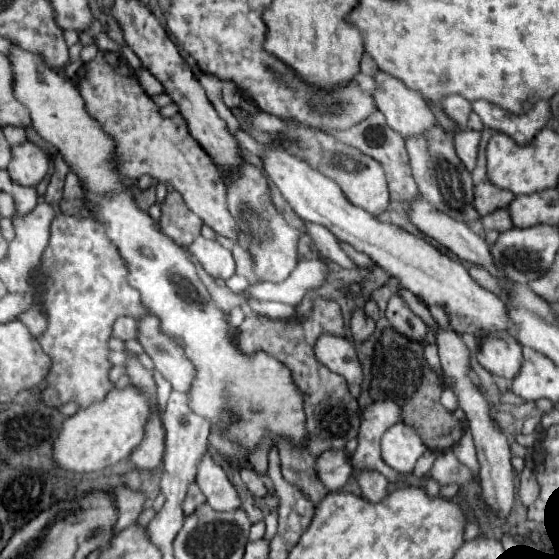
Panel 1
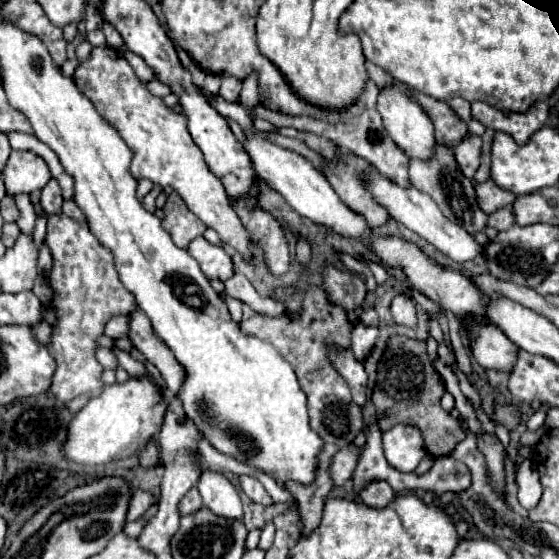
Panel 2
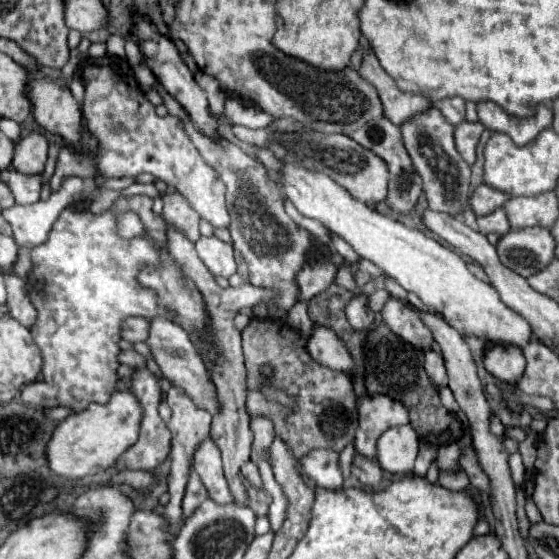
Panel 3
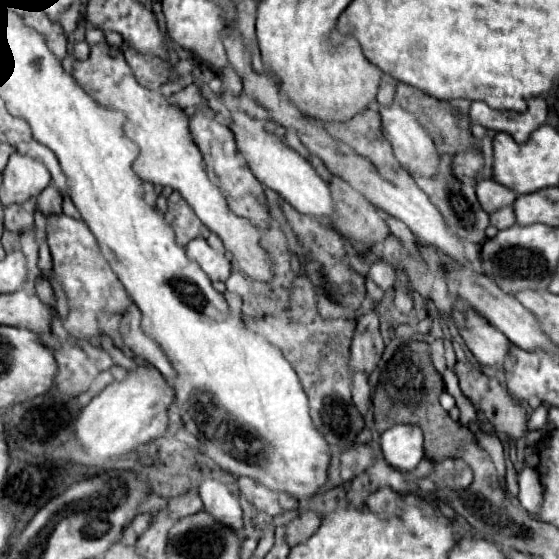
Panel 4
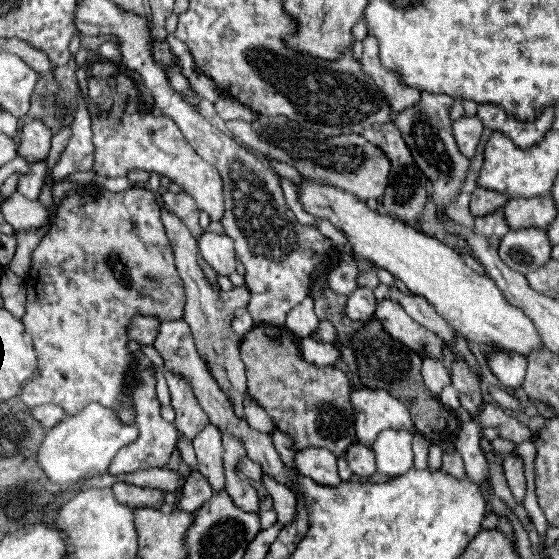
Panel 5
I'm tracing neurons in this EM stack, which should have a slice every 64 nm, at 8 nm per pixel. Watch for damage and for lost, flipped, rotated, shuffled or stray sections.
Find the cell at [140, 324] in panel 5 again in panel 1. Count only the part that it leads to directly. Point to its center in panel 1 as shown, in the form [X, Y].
[125, 329]

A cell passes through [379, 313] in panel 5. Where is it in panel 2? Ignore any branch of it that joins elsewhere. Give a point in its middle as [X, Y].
[403, 310]

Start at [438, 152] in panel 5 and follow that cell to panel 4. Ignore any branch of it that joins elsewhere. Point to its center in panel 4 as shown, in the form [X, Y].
[459, 205]

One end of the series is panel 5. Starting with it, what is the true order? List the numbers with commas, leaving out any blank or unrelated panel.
5, 3, 1, 2, 4

